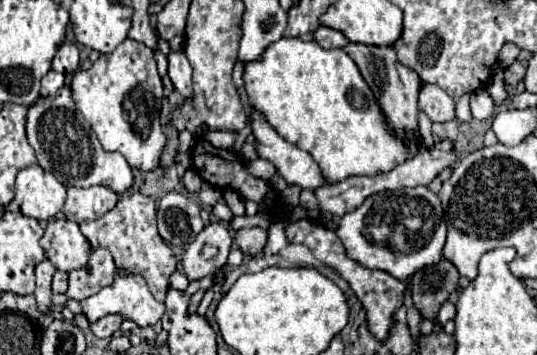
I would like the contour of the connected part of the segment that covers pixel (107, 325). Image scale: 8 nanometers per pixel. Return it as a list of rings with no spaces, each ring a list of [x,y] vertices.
[[[111,314],[99,319],[97,322],[90,324],[90,329],[97,338],[111,338],[115,330],[119,330],[123,322],[121,314]]]

